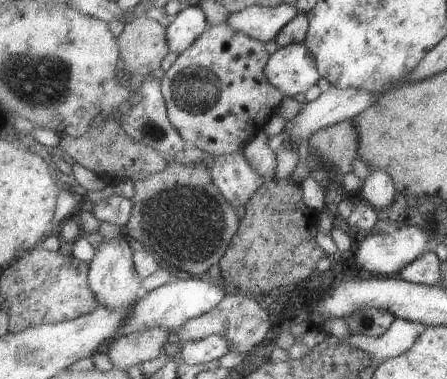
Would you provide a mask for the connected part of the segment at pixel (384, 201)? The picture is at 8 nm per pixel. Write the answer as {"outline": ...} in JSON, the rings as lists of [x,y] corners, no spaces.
{"outline":[[[372,170],[361,189],[363,197],[377,212],[394,205],[401,198],[396,191],[395,181],[386,170]]]}

